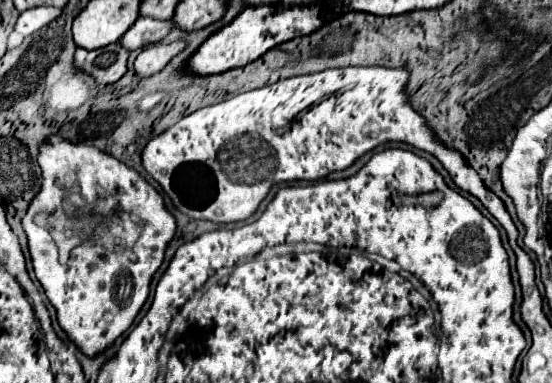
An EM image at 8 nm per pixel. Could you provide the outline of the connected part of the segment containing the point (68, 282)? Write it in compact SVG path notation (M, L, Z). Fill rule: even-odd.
M50 137L46 145L42 145L38 161L42 165L44 183L22 219L22 227L28 235L32 265L48 301L56 307L60 327L68 333L70 341L92 357L112 345L112 341L134 323L148 297L152 275L164 259L166 243L172 239L176 223L166 211L160 193L144 177L94 147L70 145L68 141ZM64 195L66 203L78 217L92 219L92 215L96 215L100 221L108 223L112 219L110 215L136 215L136 225L142 229L140 237L132 247L116 249L116 253L100 245L78 245L70 251L68 261L60 263L52 233L66 233L70 215L64 209ZM42 211L46 213L46 227L36 225L34 221L34 217Z

